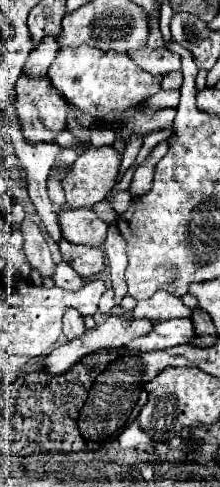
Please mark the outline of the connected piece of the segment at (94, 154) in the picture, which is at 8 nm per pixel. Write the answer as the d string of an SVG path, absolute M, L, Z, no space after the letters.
M89 147L63 177L67 205L73 209L91 207L107 197L115 185L121 155L115 147Z

